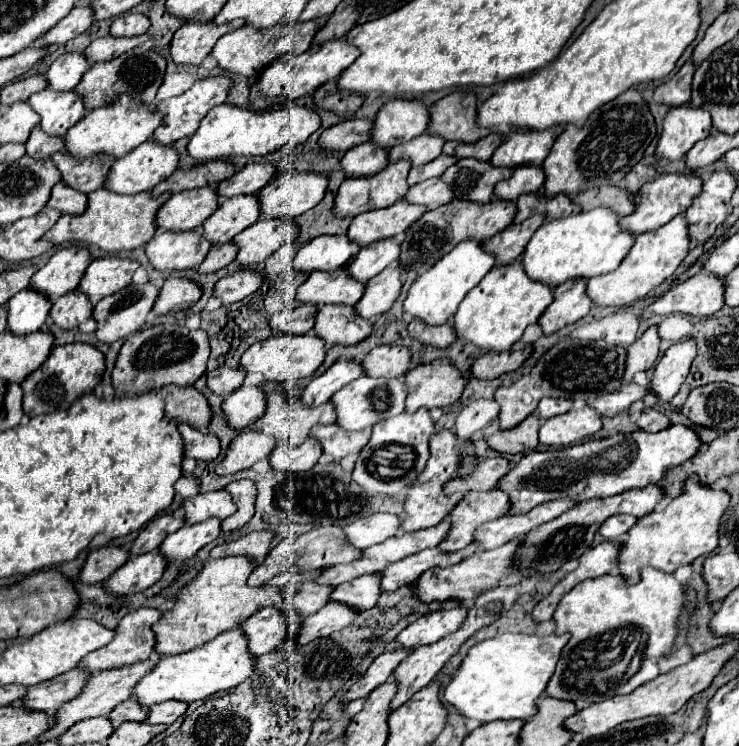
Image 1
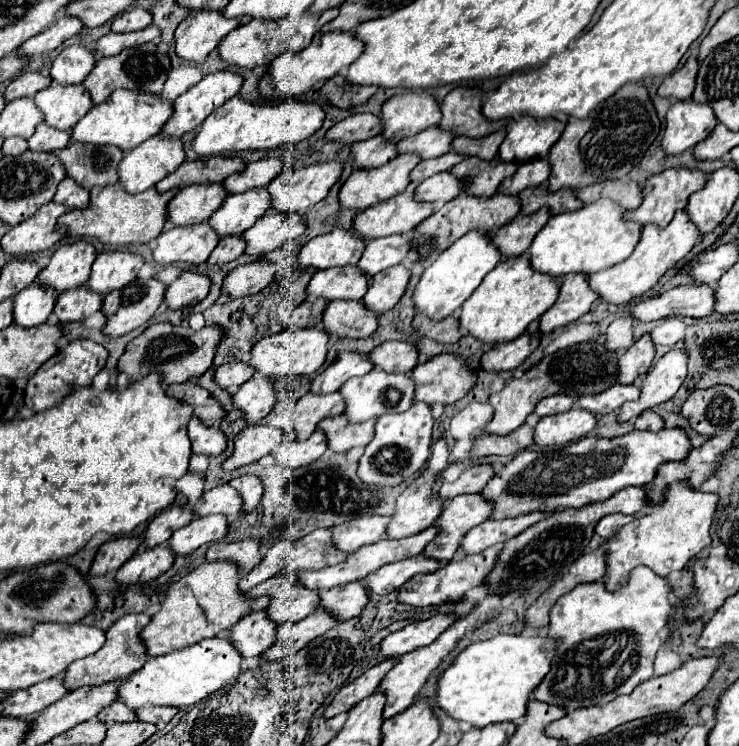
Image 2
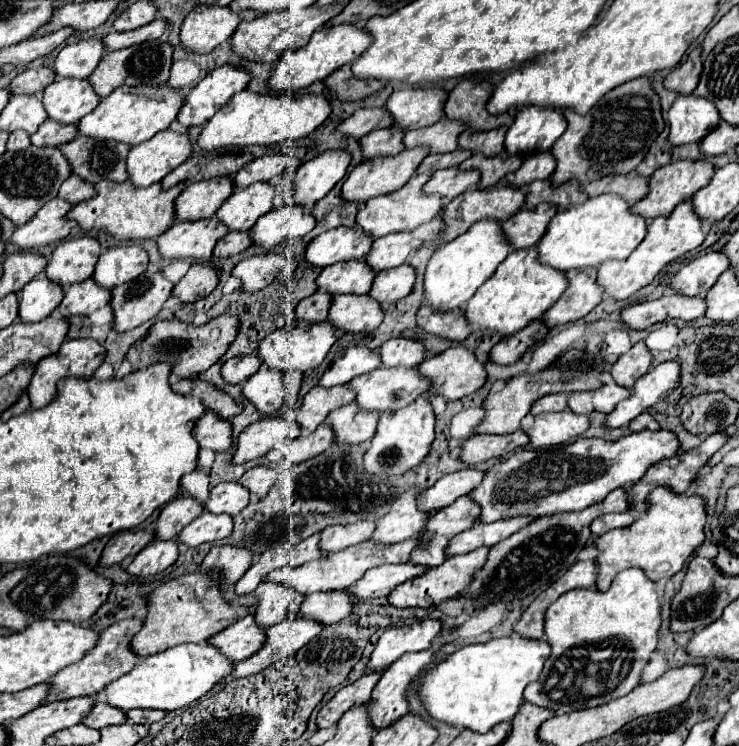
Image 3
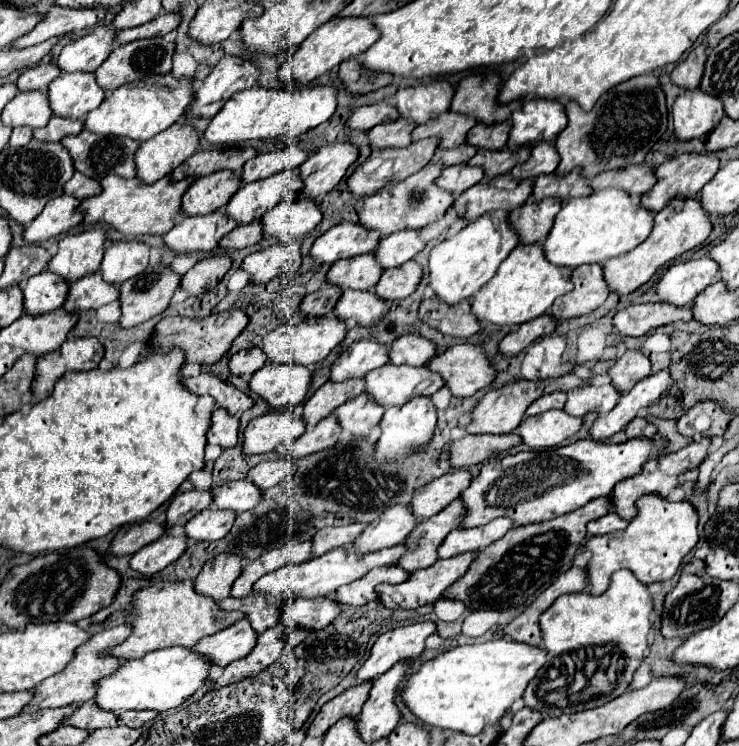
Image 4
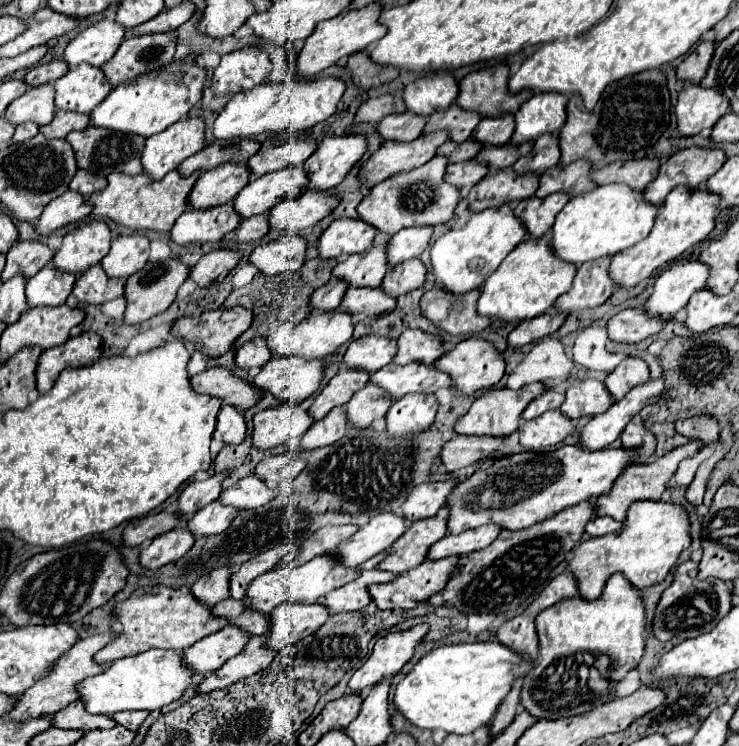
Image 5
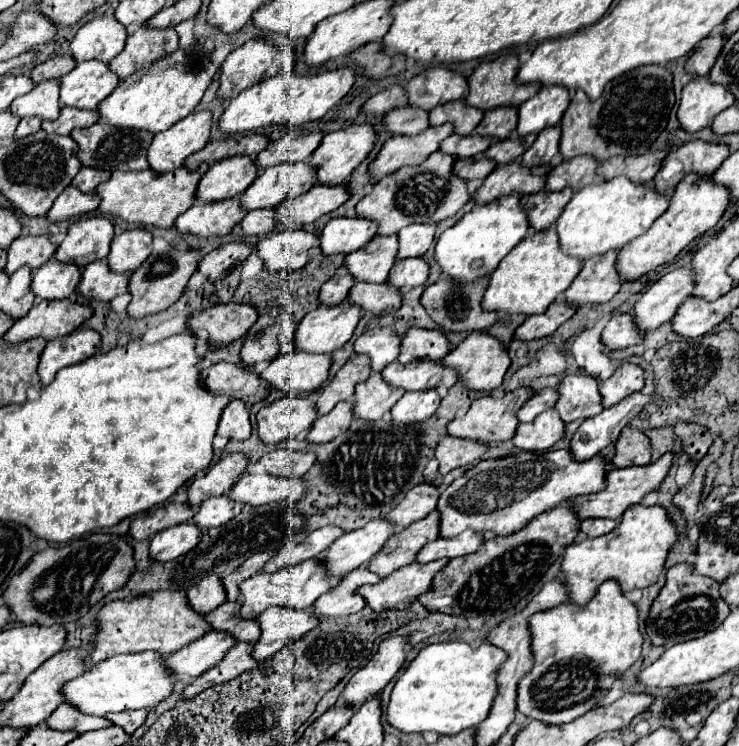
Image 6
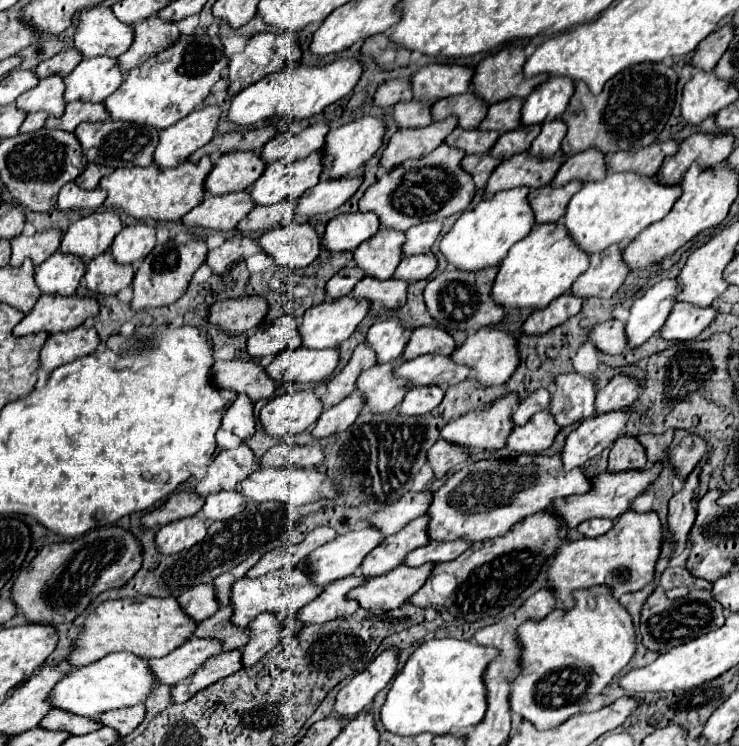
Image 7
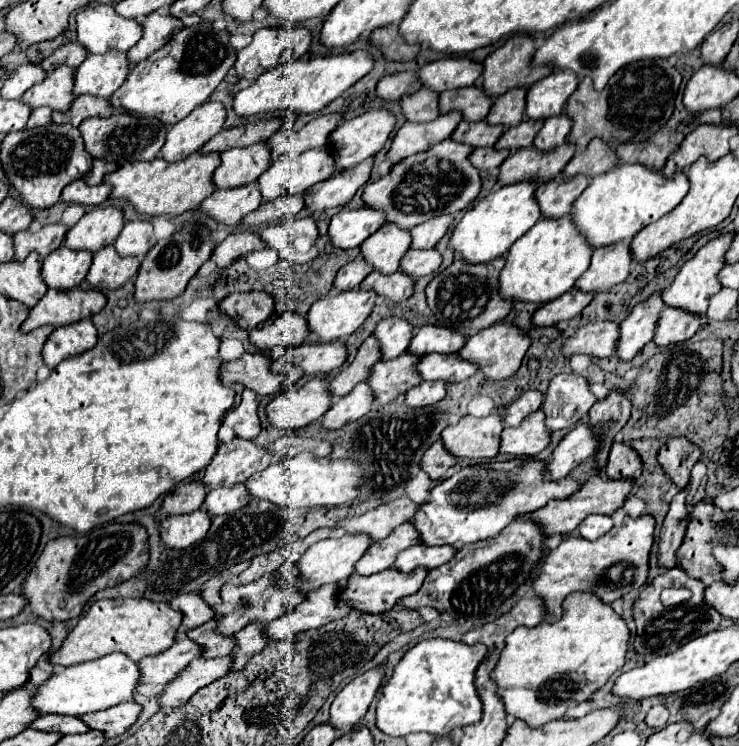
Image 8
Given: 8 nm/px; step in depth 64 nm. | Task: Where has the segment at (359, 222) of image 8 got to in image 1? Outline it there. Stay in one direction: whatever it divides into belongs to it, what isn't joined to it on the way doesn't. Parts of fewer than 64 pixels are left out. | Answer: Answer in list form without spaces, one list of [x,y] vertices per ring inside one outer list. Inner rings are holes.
[[[346,234],[316,236],[298,250],[296,270],[336,270],[346,266],[358,252],[360,246]]]

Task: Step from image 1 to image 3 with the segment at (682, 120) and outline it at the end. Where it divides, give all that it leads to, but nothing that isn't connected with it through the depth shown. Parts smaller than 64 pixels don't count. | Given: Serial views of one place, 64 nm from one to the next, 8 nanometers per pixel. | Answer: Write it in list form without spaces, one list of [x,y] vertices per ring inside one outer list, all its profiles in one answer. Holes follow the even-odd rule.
[[[678,96],[672,104],[670,112],[670,144],[672,146],[684,146],[692,142],[700,142],[708,132],[712,132],[718,122],[720,114],[716,106],[700,96]]]

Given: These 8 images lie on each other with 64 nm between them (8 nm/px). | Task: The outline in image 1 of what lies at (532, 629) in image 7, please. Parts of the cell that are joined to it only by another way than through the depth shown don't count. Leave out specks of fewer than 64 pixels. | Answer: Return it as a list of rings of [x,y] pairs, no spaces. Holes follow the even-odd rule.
[[[642,568],[640,582],[634,586],[626,586],[618,574],[580,582],[560,600],[552,616],[556,622],[554,634],[570,634],[570,640],[562,648],[560,660],[544,694],[558,700],[572,700],[576,708],[586,708],[618,694],[630,694],[640,684],[656,678],[658,658],[666,656],[674,646],[676,618],[684,606],[684,594],[684,586],[672,574],[656,572],[654,568]]]

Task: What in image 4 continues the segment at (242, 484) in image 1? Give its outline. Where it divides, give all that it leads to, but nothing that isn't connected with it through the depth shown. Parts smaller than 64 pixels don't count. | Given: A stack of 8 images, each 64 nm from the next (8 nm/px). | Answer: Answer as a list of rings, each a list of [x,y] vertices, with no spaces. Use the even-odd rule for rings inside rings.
[[[288,458],[266,460],[266,462],[260,462],[258,466],[254,466],[248,472],[248,480],[252,480],[254,484],[260,484],[264,490],[268,490],[294,472],[296,472],[294,460],[288,460]]]

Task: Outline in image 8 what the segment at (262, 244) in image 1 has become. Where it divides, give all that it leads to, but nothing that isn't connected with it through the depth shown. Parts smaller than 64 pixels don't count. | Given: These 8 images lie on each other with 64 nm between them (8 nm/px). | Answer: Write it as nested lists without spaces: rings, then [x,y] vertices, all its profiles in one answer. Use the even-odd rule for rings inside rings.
[[[374,156],[366,158],[356,168],[340,170],[334,176],[330,176],[328,180],[308,188],[306,190],[306,208],[310,208],[314,212],[314,210],[328,210],[328,208],[348,204],[354,198],[356,190],[368,182],[372,162],[374,162]]]

